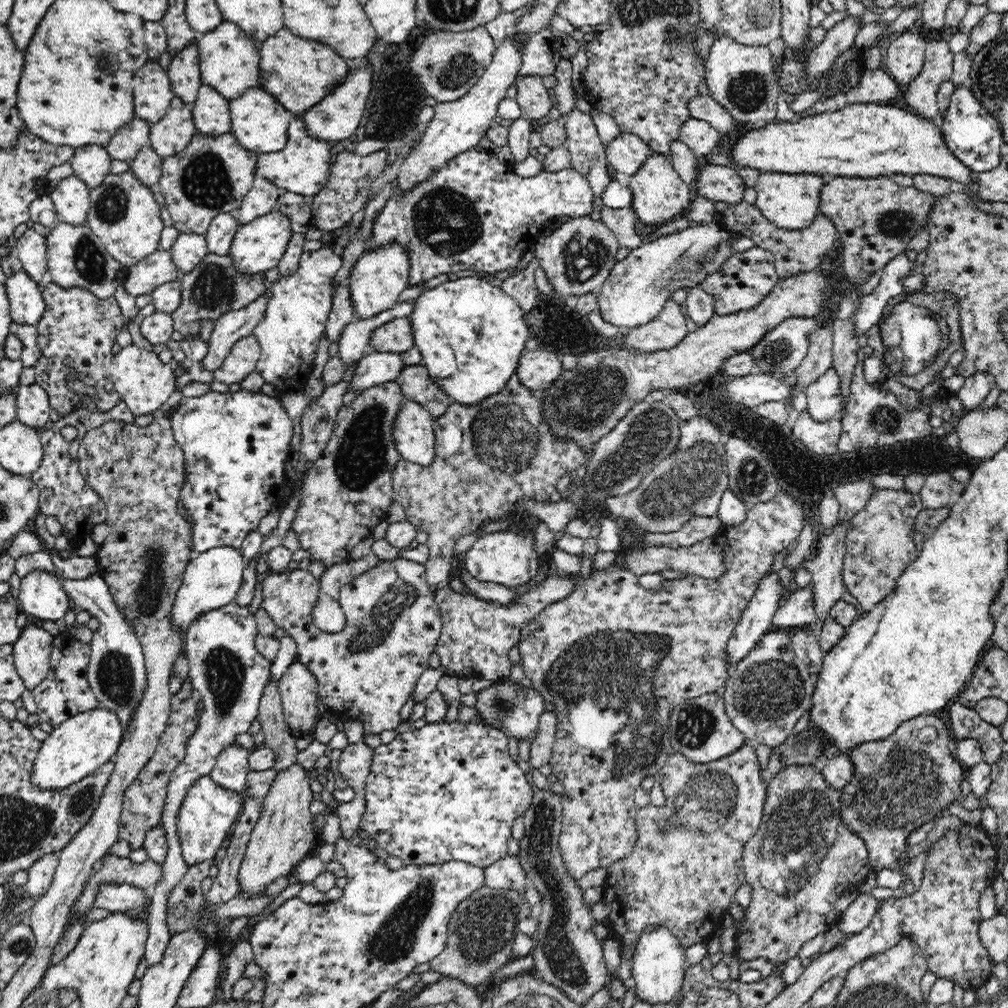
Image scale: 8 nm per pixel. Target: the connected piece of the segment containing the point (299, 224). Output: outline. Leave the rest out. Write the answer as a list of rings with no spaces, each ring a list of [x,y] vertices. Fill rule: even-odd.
[[[287,191],[278,198],[275,209],[290,217],[290,227],[294,233],[305,234],[312,227],[313,210],[310,199],[305,196]]]

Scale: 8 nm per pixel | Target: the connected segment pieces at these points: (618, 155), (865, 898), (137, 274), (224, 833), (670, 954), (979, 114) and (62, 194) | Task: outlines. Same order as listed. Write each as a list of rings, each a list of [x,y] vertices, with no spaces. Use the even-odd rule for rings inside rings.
[[[621,133],[604,148],[609,166],[618,172],[632,175],[654,151],[636,134]]]
[[[859,894],[851,905],[839,914],[836,927],[847,934],[862,932],[878,912],[878,900],[872,895]]]
[[[159,249],[128,267],[124,288],[132,296],[151,294],[158,286],[178,278],[178,265],[172,261],[170,250]]]
[[[210,775],[201,776],[189,787],[177,812],[177,833],[182,849],[182,856],[188,866],[194,866],[215,858],[222,848],[224,840],[229,838],[233,825],[237,822],[244,804],[242,792],[230,791],[220,787]]]
[[[646,927],[641,931],[634,947],[633,956],[630,958],[633,964],[631,982],[640,1000],[651,1005],[674,1000],[682,988],[686,972],[684,966],[687,963],[684,956],[685,946],[680,942],[680,939],[672,934],[669,928]]]
[[[969,86],[958,87],[952,94],[946,115],[940,117],[939,128],[950,152],[964,165],[970,167],[972,174],[996,168],[1001,161],[1001,150],[1005,144],[1000,123],[988,112],[971,92]]]
[[[74,173],[49,189],[58,219],[72,225],[86,224],[91,202],[91,190]]]

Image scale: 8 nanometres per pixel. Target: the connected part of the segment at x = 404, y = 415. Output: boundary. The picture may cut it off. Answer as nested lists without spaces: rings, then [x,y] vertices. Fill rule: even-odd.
[[[405,400],[394,420],[394,443],[403,462],[428,466],[434,462],[436,437],[434,437],[435,416],[420,403]]]

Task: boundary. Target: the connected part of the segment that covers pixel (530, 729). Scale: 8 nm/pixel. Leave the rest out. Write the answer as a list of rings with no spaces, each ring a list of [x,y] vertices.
[[[510,681],[492,683],[488,688],[476,695],[475,704],[478,710],[478,720],[488,726],[493,726],[500,731],[506,730],[508,736],[514,736],[516,740],[528,740],[531,742],[538,734],[538,718],[542,712],[551,709],[548,702],[533,686],[518,684]]]

